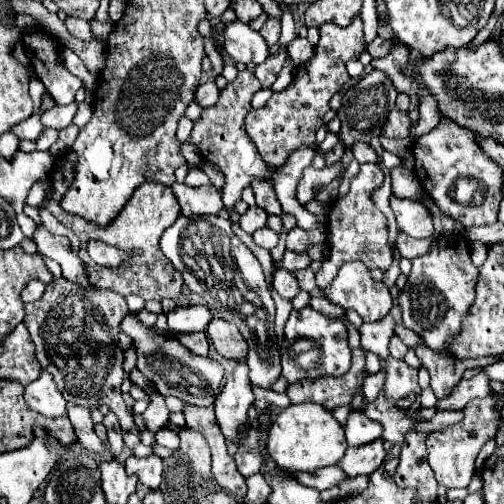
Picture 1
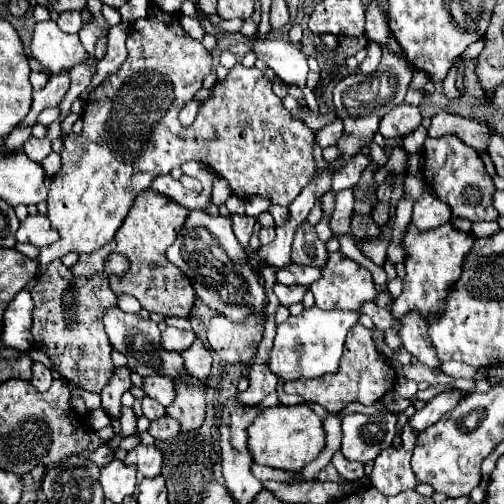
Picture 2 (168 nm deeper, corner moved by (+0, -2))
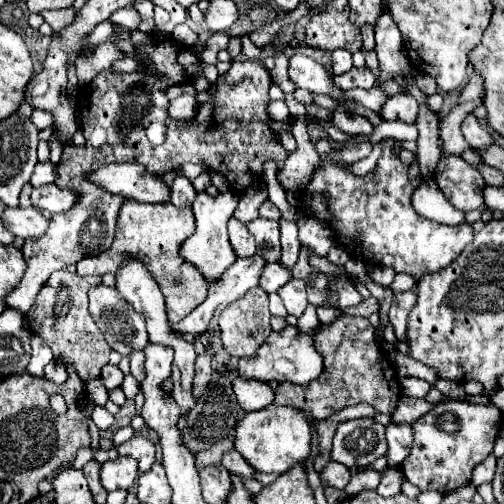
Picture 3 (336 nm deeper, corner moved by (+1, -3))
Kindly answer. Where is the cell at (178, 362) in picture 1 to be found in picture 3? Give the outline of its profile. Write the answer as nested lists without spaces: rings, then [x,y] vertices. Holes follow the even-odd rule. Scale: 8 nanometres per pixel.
[[[98,284],[94,288],[88,290],[88,298],[90,298],[90,306],[88,312],[94,318],[94,322],[98,324],[98,328],[102,330],[102,334],[106,336],[108,344],[112,346],[112,350],[116,350],[122,356],[128,356],[128,352],[132,352],[132,348],[136,350],[144,350],[144,344],[148,344],[148,334],[146,334],[146,326],[144,326],[144,316],[140,316],[118,292],[116,288],[108,288],[104,284]]]

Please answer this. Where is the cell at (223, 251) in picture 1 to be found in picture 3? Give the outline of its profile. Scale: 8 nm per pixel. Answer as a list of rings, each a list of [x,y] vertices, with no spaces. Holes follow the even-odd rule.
[[[234,190],[220,192],[216,198],[208,196],[206,192],[196,192],[196,200],[191,207],[196,220],[196,232],[182,244],[180,254],[184,256],[184,260],[190,260],[190,264],[196,264],[196,268],[200,268],[200,272],[206,276],[208,282],[220,278],[220,274],[228,268],[228,264],[234,264],[236,260],[236,254],[232,252],[232,246],[228,242],[226,224],[238,206],[238,200],[240,194]]]

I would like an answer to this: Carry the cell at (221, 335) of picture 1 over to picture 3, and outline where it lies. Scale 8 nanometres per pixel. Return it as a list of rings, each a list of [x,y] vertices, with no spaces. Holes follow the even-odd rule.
[[[256,286],[252,290],[246,292],[246,296],[242,296],[240,300],[228,304],[222,314],[220,314],[220,330],[222,330],[222,344],[224,350],[230,356],[236,358],[244,358],[244,356],[254,356],[258,346],[268,338],[268,334],[272,332],[270,328],[270,312],[268,312],[268,294]]]

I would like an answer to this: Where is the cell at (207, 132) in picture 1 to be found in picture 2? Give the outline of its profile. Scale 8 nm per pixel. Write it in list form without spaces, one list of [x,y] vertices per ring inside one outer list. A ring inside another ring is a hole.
[[[151,3],[147,17],[137,19],[131,25],[127,35],[127,59],[121,69],[95,87],[85,101],[83,131],[81,135],[67,135],[61,149],[63,167],[51,181],[47,217],[61,239],[41,249],[37,259],[41,271],[45,271],[53,259],[67,255],[69,251],[91,253],[107,245],[127,217],[133,199],[145,191],[155,177],[167,175],[173,167],[181,167],[187,161],[205,163],[215,175],[229,181],[233,195],[239,199],[259,195],[283,207],[287,207],[301,193],[305,183],[313,179],[315,133],[283,107],[281,99],[271,91],[269,79],[255,67],[235,65],[227,79],[213,87],[209,101],[199,107],[195,123],[191,127],[179,125],[179,111],[193,101],[195,93],[203,87],[203,77],[211,73],[211,55],[199,41],[187,35],[179,19],[177,13],[167,13]]]

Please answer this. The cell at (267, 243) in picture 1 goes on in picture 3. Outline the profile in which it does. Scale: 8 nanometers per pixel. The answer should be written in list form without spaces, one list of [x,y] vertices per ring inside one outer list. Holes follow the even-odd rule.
[[[256,218],[246,224],[250,234],[256,240],[256,254],[262,256],[266,262],[280,260],[280,226],[274,220]]]

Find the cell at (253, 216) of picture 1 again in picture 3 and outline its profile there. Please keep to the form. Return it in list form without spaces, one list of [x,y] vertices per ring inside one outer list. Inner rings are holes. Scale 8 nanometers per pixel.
[[[230,218],[228,222],[228,234],[230,234],[230,244],[236,252],[238,258],[248,258],[248,256],[254,256],[254,240],[252,240],[252,234],[248,232],[248,228],[236,220],[236,218]]]

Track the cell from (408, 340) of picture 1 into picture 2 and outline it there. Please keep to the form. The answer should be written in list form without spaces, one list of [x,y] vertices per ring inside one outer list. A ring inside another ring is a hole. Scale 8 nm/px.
[[[369,303],[369,307],[365,307],[365,313],[373,319],[373,323],[375,323],[377,329],[381,329],[381,331],[387,331],[387,329],[401,331],[401,321],[397,321],[397,319],[391,315],[391,311],[381,309],[381,307]]]

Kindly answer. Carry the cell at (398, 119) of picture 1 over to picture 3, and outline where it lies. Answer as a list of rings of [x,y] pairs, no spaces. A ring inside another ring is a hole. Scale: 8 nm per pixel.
[[[396,94],[386,100],[384,108],[380,110],[380,116],[382,120],[402,120],[402,122],[414,124],[418,110],[420,106],[412,94]]]

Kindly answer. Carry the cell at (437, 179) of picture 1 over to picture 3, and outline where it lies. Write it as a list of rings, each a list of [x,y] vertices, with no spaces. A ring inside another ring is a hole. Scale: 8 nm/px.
[[[442,156],[434,176],[438,188],[458,210],[470,212],[484,208],[484,178],[460,156]]]

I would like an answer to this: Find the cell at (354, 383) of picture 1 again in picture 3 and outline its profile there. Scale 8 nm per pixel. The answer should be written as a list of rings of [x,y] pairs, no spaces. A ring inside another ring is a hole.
[[[340,316],[336,322],[320,326],[318,332],[314,334],[316,340],[316,350],[322,354],[326,366],[324,372],[312,380],[308,386],[298,386],[298,384],[280,384],[276,388],[276,400],[274,404],[278,406],[292,406],[298,408],[306,414],[312,414],[316,420],[326,420],[334,412],[354,406],[360,402],[370,404],[376,412],[392,416],[398,400],[400,400],[400,382],[398,376],[386,358],[386,354],[380,352],[380,348],[374,342],[374,328],[368,322],[368,318],[358,318],[358,316]],[[378,366],[384,366],[384,378],[378,374]]]

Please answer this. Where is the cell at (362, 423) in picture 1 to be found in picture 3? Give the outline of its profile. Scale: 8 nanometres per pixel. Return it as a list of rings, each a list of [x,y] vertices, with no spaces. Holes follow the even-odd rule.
[[[372,418],[340,422],[332,440],[330,458],[348,468],[374,464],[388,450],[384,432],[386,428]]]

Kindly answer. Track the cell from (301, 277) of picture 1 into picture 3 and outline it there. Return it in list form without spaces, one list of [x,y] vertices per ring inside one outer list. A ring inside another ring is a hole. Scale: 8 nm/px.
[[[280,262],[266,264],[260,276],[260,288],[264,288],[268,294],[278,292],[278,288],[282,288],[290,278],[292,272],[288,272],[288,268],[280,268]]]

